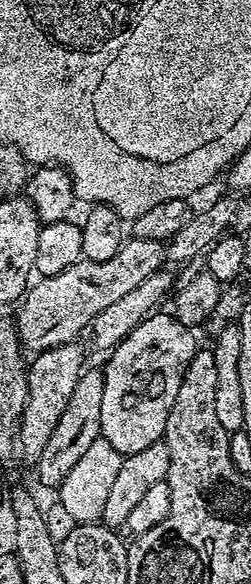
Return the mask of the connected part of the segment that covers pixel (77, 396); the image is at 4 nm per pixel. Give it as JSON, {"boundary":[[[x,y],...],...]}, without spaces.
{"boundary":[[[101,370],[83,371],[80,381],[76,381],[76,389],[72,389],[72,397],[68,399],[68,405],[64,407],[64,413],[60,415],[60,421],[56,421],[56,429],[52,429],[52,437],[48,437],[48,445],[44,445],[44,453],[40,453],[36,464],[38,479],[42,483],[54,483],[61,485],[76,469],[76,463],[80,457],[84,457],[88,445],[96,441],[102,434],[100,409],[103,404],[105,377]]]}

